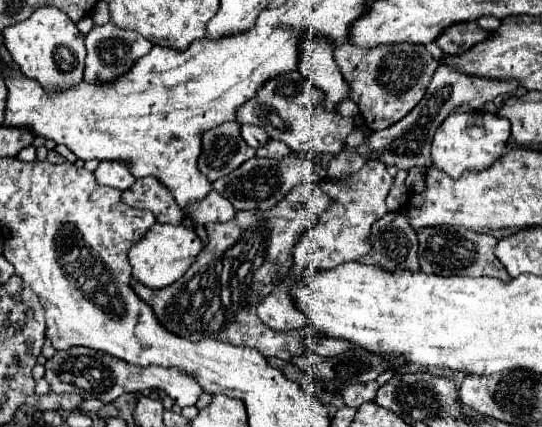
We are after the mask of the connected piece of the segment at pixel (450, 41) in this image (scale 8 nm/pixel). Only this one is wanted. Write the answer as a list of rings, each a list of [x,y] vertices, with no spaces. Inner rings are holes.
[[[475,21],[473,23],[455,23],[443,31],[443,35],[437,37],[437,45],[447,55],[461,55],[469,51],[475,43],[481,43],[491,33],[481,29]]]

